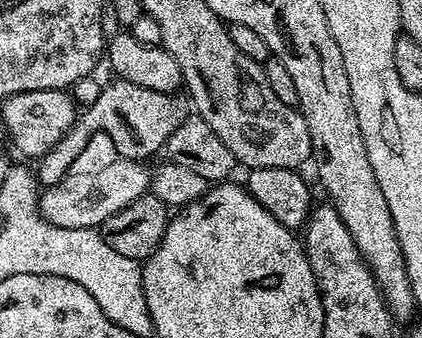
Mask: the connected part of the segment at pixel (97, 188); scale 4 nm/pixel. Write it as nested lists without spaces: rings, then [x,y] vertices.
[[[94,134],[85,144],[85,152],[73,160],[73,168],[65,172],[65,176],[56,186],[48,186],[42,191],[43,195],[37,198],[37,210],[44,221],[55,224],[57,228],[99,228],[103,222],[109,220],[114,213],[120,212],[133,200],[142,194],[148,193],[151,185],[151,174],[146,170],[142,161],[126,158],[117,152],[115,140],[109,134]]]

